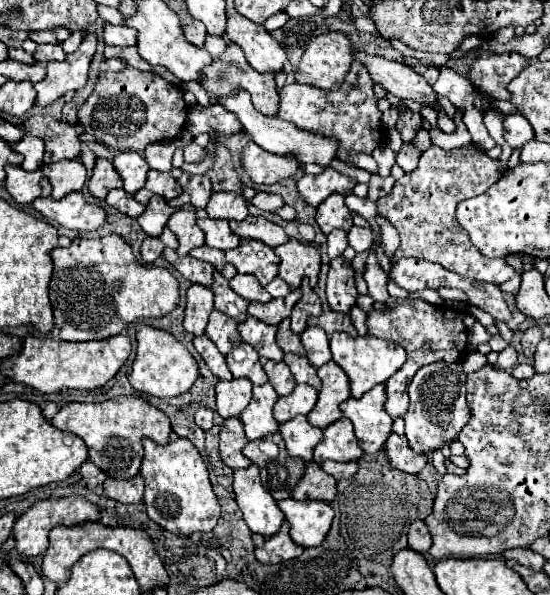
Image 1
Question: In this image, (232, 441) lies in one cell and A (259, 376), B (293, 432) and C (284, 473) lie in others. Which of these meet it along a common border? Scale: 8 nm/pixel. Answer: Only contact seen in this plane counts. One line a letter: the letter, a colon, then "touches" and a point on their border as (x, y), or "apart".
A: apart
B: apart
C: touches (244, 454)

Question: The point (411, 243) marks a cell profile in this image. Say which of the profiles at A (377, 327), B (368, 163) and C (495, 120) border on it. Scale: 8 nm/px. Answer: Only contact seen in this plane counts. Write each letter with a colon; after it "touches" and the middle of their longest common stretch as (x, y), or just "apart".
A: apart
B: apart
C: touches (499, 165)

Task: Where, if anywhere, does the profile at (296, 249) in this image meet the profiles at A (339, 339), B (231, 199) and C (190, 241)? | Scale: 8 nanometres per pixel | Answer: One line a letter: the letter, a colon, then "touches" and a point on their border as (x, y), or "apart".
A: apart
B: apart
C: apart

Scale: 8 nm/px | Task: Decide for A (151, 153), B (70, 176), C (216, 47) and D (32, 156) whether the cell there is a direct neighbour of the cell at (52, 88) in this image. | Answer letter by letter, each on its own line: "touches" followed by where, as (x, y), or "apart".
A: apart
B: apart
C: apart
D: apart

